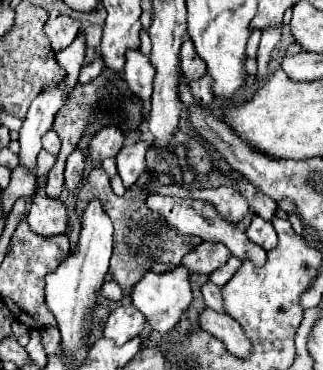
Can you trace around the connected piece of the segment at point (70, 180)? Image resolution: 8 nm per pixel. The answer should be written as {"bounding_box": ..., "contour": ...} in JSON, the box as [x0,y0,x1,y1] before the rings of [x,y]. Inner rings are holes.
{"bounding_box":[66,151,84,191],"contour":[[[74,151],[66,161],[66,189],[74,191],[80,187],[84,175],[84,155],[82,151]]]}

